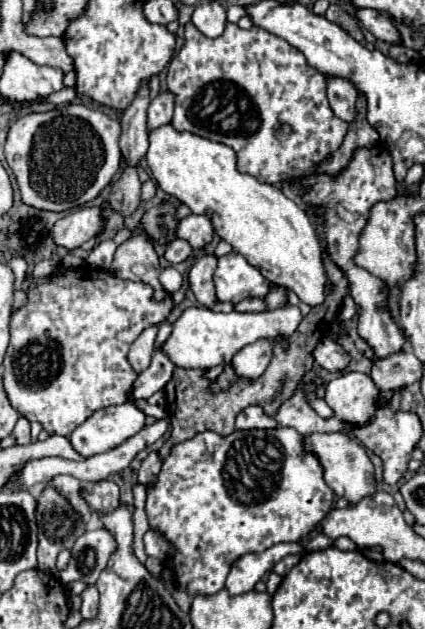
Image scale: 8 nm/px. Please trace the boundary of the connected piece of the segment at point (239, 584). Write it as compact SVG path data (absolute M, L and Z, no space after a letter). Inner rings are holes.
M291 542L291 544L275 544L263 552L245 554L231 566L225 588L229 590L231 596L245 594L253 590L253 586L263 578L265 572L269 572L275 566L275 562L283 560L289 554L303 554L303 552L305 552L303 544Z

